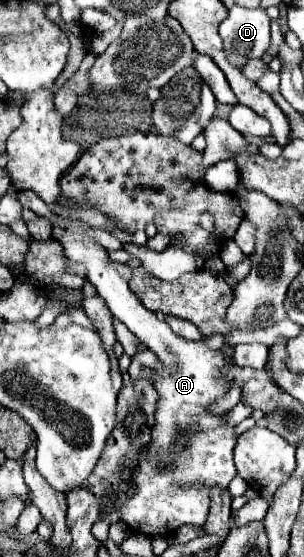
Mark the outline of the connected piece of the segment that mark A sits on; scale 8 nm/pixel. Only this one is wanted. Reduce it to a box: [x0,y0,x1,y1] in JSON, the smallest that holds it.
[60,227,236,535]

